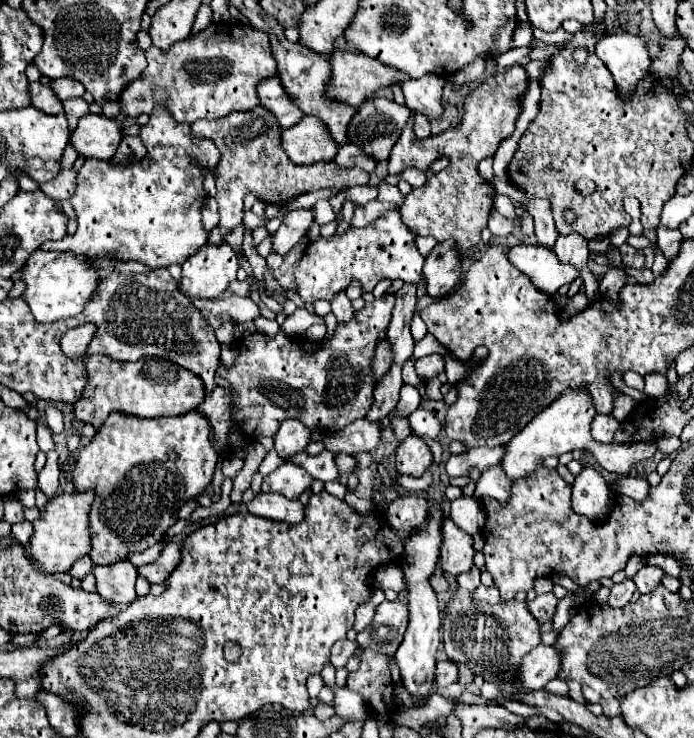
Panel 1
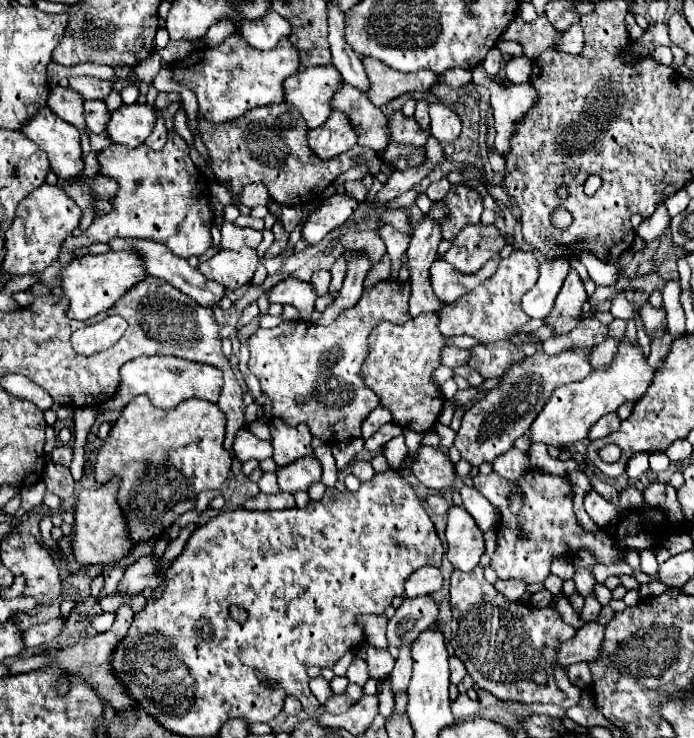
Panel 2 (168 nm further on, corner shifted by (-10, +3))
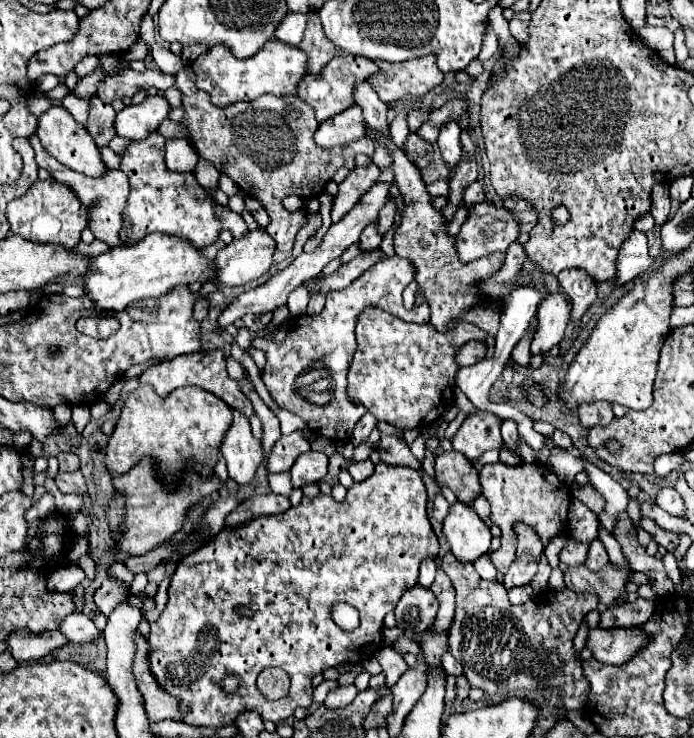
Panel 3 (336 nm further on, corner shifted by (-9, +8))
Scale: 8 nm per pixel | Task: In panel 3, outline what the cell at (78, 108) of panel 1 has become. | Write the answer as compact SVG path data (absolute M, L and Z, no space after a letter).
M97 95L89 99L89 119L87 119L87 131L93 137L93 141L103 147L115 137L113 121L115 121L115 109L109 103L103 103Z

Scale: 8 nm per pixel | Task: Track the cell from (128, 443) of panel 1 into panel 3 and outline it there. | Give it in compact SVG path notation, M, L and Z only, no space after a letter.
M141 385L123 401L121 417L105 449L105 467L109 473L121 475L147 455L155 461L155 471L167 489L179 487L185 471L195 471L207 479L213 475L219 445L231 419L233 415L227 403L199 387L181 387L159 399L153 387Z

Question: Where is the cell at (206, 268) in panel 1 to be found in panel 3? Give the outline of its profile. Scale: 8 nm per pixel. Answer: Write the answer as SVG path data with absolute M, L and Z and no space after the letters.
M249 231L247 237L235 239L217 253L217 281L237 287L261 277L273 263L273 251L275 241L267 231Z

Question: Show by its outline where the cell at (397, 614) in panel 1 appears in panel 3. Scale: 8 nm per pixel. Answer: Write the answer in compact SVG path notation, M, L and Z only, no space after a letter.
M415 585L403 593L395 607L397 627L403 631L423 633L437 615L439 601L431 589Z

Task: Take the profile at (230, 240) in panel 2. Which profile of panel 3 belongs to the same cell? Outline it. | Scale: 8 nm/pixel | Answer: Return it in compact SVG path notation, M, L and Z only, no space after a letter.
M149 135L143 141L131 143L121 153L119 169L129 175L131 195L123 211L123 223L119 232L126 245L139 242L149 233L165 233L187 239L193 247L201 249L217 241L221 227L228 229L235 239L244 237L249 229L243 217L230 209L215 207L211 195L197 183L193 173L169 171L165 165L165 139L161 135Z

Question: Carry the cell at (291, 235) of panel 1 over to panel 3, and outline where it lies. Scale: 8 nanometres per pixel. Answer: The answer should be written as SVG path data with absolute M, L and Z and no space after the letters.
M369 165L369 167L355 167L343 183L339 183L339 191L333 197L333 205L331 205L331 221L337 223L341 221L351 209L353 205L359 201L359 197L377 181L379 177L379 167L377 165Z

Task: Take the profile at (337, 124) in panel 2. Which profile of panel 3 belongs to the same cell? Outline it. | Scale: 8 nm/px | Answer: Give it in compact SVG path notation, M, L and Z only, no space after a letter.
M351 105L343 113L319 123L315 131L315 143L323 149L343 147L365 135L365 119L359 105Z

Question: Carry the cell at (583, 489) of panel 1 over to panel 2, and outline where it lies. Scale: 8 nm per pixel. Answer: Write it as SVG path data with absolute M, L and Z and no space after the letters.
M592 490L586 498L584 498L584 506L586 506L586 512L588 516L594 520L594 524L598 528L606 528L606 524L616 518L616 508L606 502L596 490Z

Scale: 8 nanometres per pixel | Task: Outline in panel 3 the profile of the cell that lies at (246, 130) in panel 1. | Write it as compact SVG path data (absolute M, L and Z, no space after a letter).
M191 67L181 69L175 77L177 77L175 87L183 93L185 117L181 123L187 127L189 141L195 147L197 155L201 159L211 161L223 175L231 177L241 189L241 193L263 201L271 217L269 223L271 231L267 233L277 243L273 261L281 263L289 259L295 235L303 227L307 215L303 211L289 213L283 207L283 199L287 195L297 195L303 199L319 197L327 181L331 181L331 177L339 167L353 169L357 151L373 155L375 145L365 135L347 147L321 149L313 141L313 133L317 129L315 113L297 95L289 97L263 95L255 101L249 103L241 101L221 109L209 101L209 95L205 91L199 91L195 87L195 73L191 71Z

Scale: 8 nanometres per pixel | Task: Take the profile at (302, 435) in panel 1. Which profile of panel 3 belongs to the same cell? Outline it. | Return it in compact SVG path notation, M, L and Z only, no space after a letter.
M293 431L289 435L281 435L277 439L277 443L273 445L273 451L267 459L267 469L271 473L283 473L283 471L289 471L291 465L295 463L295 459L309 451L309 441L303 437L301 431Z

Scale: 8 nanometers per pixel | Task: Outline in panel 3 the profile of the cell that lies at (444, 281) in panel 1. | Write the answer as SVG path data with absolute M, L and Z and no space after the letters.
M477 203L471 209L471 215L467 215L467 221L461 225L457 237L455 237L455 249L457 257L461 263L471 263L479 257L497 253L497 251L507 251L507 247L519 237L519 223L517 217L511 211L497 209L487 203Z

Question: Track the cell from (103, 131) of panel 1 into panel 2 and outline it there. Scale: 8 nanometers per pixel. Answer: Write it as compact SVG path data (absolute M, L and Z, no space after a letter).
M122 104L108 122L108 138L114 144L136 148L144 144L156 124L156 108L148 104Z

